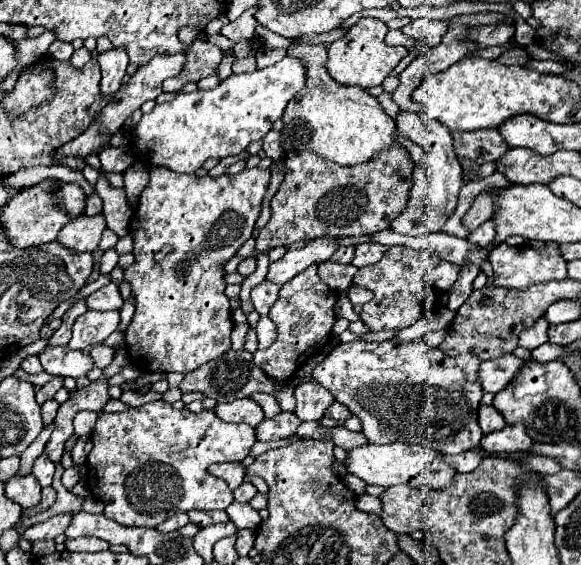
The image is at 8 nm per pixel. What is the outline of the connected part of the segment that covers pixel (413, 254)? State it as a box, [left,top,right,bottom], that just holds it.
[353,242,439,330]

